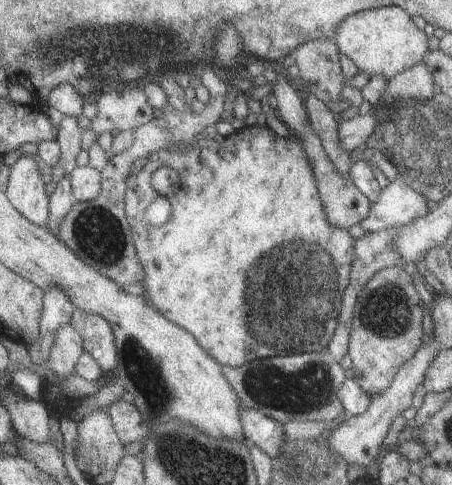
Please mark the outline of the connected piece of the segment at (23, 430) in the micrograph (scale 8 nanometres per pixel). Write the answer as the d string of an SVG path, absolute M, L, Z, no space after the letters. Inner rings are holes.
M5 394L1 398L1 404L11 416L11 426L17 436L35 442L35 444L45 444L51 440L49 432L49 412L47 406L39 400L29 400L29 398L15 398L13 394Z

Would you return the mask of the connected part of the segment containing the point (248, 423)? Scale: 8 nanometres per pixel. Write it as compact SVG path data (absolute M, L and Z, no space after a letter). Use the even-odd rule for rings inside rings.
M239 402L239 422L243 430L243 440L249 448L257 446L269 456L277 454L283 440L279 422L275 422L269 416L263 416L261 412L245 408L241 402Z

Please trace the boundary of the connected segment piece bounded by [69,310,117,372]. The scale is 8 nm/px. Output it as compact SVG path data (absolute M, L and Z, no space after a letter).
M75 310L69 324L81 336L85 354L89 354L103 372L115 372L117 356L115 340L111 338L111 326L83 310Z

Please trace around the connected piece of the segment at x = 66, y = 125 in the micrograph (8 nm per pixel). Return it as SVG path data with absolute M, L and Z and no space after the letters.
M63 116L61 122L59 122L59 128L57 128L57 144L61 148L61 168L65 170L65 176L69 176L69 172L77 166L75 164L75 156L79 154L81 150L81 136L85 134L85 130L81 130L77 126L77 118L71 118L71 116Z

